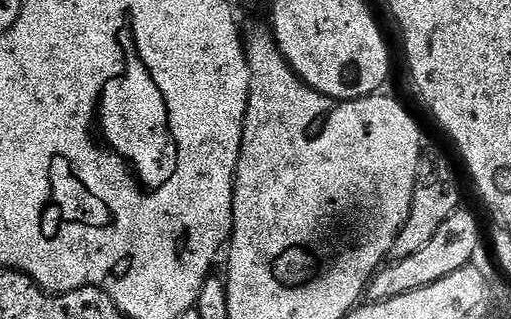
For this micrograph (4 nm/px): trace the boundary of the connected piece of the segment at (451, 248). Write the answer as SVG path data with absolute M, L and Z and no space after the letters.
M460 207L441 227L433 240L417 255L409 255L409 259L391 261L384 264L379 272L371 279L365 293L371 301L397 299L397 295L409 295L409 291L417 291L445 279L445 275L453 275L453 271L461 271L472 264L475 252L479 249L479 221L466 208Z

